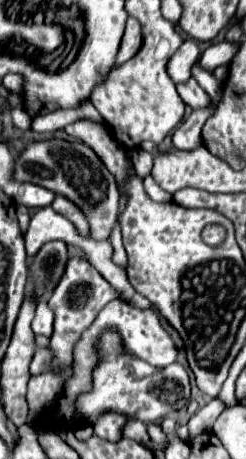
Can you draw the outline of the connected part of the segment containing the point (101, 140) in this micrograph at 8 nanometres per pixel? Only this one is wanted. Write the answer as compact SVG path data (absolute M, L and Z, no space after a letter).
M76 120L64 130L70 136L88 144L102 158L106 168L116 176L118 186L124 184L124 178L128 174L128 162L124 156L124 148L118 142L114 142L114 138L102 128L102 124L90 122L90 120Z

